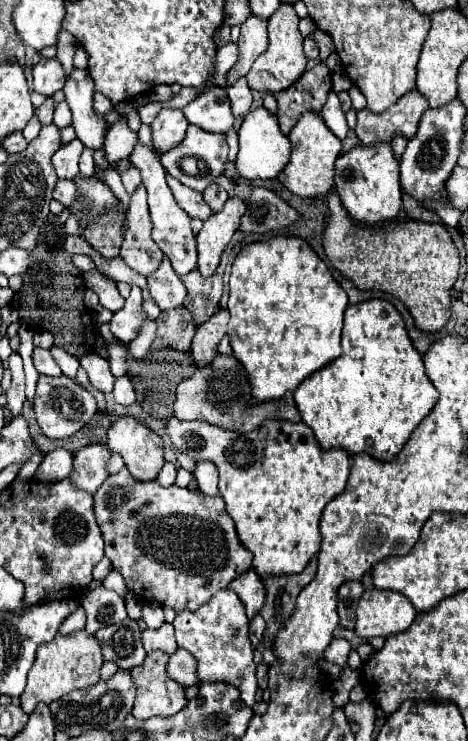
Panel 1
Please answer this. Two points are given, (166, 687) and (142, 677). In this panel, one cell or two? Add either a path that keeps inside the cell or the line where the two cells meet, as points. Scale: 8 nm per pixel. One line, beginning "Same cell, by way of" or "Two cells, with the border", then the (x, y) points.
Same cell, by way of (155, 680)

